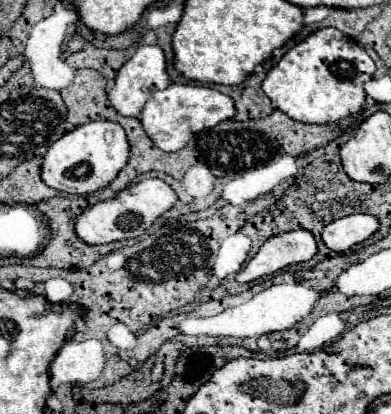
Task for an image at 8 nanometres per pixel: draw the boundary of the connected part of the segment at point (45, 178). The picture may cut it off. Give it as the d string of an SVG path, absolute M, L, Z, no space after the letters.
M88 122L56 140L42 162L42 182L64 194L92 194L110 184L130 156L126 132L114 122Z

